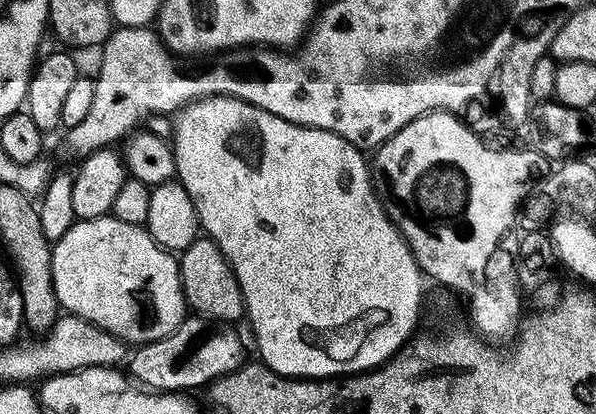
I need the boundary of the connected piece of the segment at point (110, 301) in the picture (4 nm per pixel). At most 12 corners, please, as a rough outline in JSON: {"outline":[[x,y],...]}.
{"outline":[[113,215],[53,242],[59,306],[138,343],[188,316],[175,254]]}

